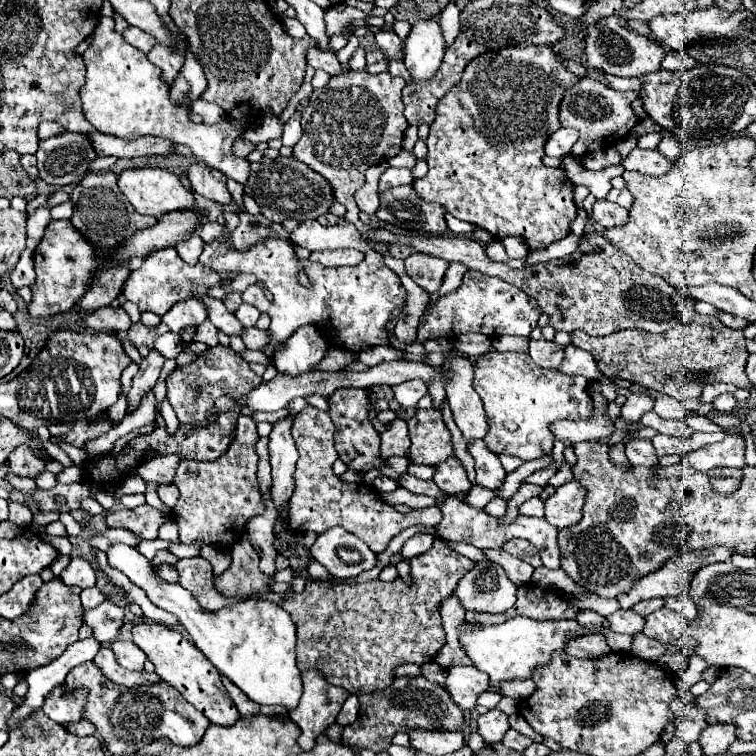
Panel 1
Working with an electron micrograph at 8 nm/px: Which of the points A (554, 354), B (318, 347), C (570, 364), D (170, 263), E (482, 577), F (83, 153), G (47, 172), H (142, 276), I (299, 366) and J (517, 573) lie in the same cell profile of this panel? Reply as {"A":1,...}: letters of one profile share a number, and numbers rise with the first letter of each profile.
{"A":1,"B":2,"C":3,"D":4,"E":5,"F":6,"G":6,"H":4,"I":2,"J":7}

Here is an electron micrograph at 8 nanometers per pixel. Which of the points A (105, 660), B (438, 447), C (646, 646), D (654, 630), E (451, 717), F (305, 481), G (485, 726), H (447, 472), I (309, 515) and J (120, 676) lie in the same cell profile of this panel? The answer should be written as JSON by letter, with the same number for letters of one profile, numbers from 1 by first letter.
{"A":1,"B":2,"C":3,"D":4,"E":5,"F":6,"G":7,"H":8,"I":6,"J":1}

